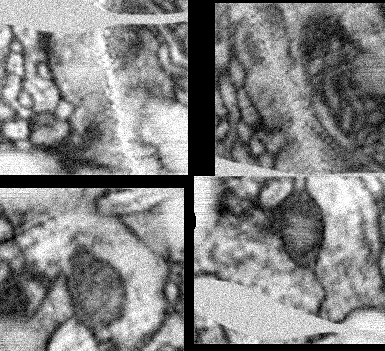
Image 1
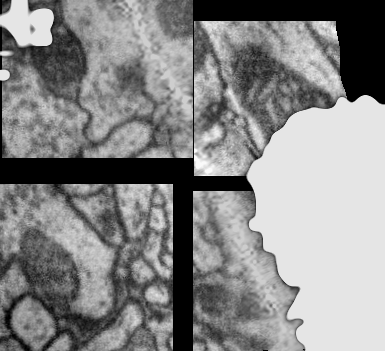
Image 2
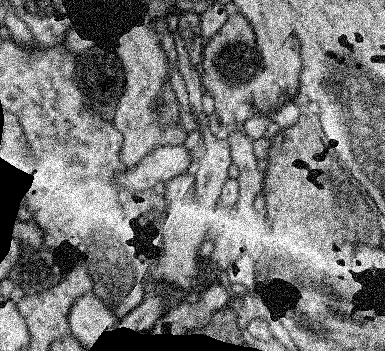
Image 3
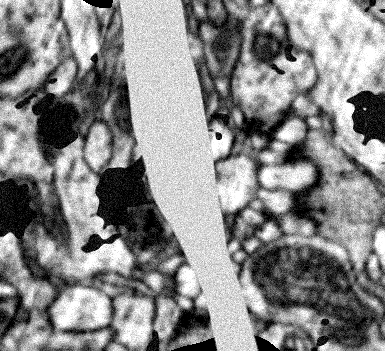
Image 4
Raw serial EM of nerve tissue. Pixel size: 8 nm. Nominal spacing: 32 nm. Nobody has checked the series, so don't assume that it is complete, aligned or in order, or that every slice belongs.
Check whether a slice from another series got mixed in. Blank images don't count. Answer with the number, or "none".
none

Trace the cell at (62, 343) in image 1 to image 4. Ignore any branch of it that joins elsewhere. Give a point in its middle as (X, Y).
(81, 309)

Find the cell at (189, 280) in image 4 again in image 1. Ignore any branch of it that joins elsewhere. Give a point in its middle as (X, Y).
(19, 129)

